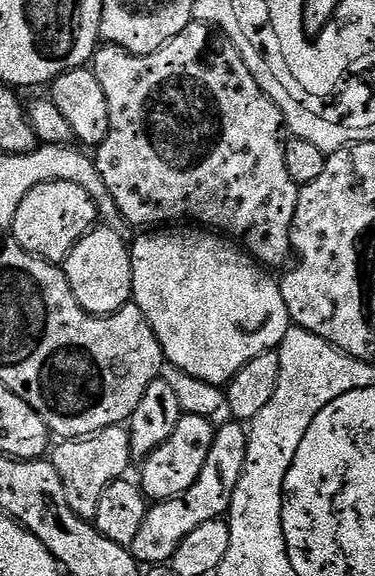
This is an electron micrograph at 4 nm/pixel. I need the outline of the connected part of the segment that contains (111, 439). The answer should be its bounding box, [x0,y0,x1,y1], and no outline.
[51,426,131,521]

